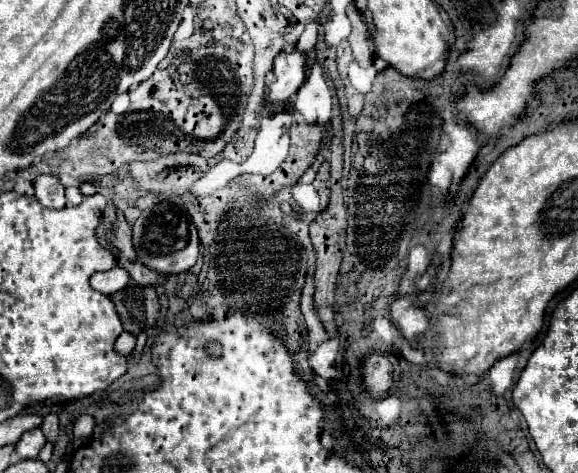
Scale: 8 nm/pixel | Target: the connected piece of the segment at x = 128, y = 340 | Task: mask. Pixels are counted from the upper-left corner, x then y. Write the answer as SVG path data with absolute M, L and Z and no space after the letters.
M121 332L121 336L119 336L117 342L115 342L115 350L117 350L121 356L129 356L129 354L133 352L133 348L135 348L135 338L129 336L127 332Z

